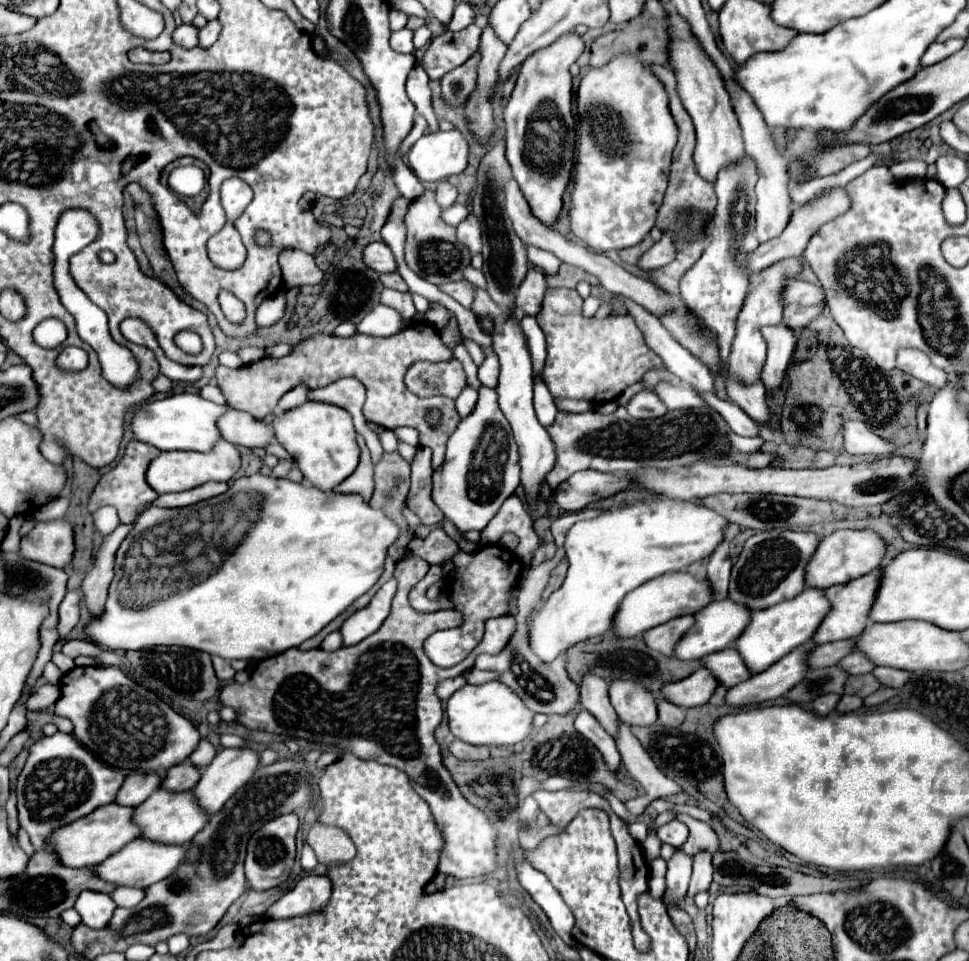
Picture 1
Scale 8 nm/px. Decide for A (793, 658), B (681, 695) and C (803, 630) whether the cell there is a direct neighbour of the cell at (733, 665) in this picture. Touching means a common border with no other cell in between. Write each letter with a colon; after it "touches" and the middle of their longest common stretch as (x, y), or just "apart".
A: touches (740, 682)
B: touches (711, 674)
C: touches (742, 660)

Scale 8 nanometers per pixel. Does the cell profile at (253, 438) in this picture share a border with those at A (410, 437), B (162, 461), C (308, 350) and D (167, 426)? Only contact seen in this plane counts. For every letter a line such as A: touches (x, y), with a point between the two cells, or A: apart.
A: apart
B: touches (231, 442)
C: touches (246, 412)
D: touches (216, 424)

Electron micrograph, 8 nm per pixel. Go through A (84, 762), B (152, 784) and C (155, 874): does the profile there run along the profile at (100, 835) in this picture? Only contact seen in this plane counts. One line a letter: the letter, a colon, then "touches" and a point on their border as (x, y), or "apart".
A: touches (74, 820)
B: touches (122, 805)
C: touches (114, 852)

